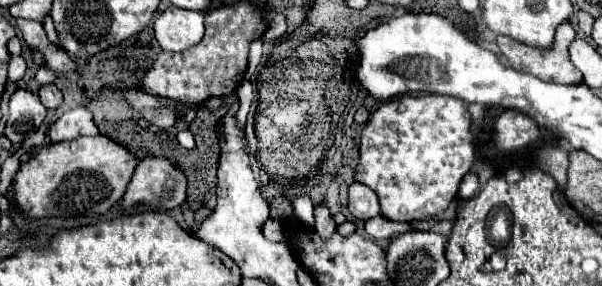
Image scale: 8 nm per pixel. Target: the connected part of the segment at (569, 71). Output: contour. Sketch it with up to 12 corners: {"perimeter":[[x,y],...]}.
{"perimeter":[[557,27],[553,51],[537,51],[513,39],[497,45],[513,69],[541,81],[579,85],[581,71],[569,59],[577,33]]}

